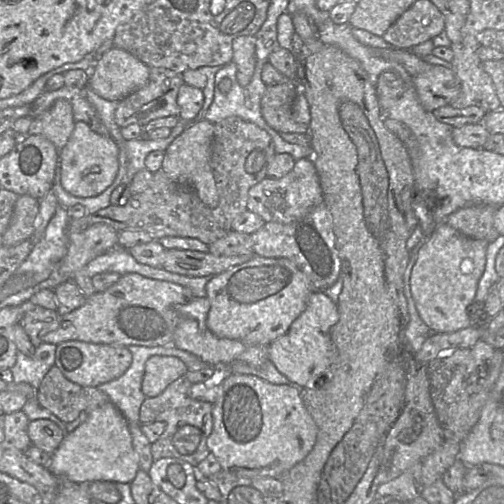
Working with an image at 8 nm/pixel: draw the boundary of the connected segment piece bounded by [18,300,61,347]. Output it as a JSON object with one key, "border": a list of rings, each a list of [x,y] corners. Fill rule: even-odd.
{"border":[[[30,300],[21,306],[19,324],[29,336],[32,344],[37,347],[43,343],[43,337],[59,328],[61,315],[55,310],[33,304]]]}

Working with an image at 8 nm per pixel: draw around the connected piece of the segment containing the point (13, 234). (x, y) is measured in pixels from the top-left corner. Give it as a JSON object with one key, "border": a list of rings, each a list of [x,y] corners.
{"border":[[[29,195],[18,196],[9,226],[2,235],[3,245],[14,246],[30,240],[35,230],[39,210],[39,200]]]}

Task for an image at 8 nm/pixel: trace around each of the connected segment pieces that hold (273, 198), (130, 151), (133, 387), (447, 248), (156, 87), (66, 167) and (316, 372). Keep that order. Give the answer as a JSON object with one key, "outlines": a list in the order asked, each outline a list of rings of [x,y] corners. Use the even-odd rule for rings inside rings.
{"outlines":[[[[310,158],[295,161],[293,169],[281,178],[264,178],[248,191],[247,209],[265,222],[289,224],[309,213],[323,202],[316,168]]],[[[180,119],[168,137],[159,140],[125,140],[127,154],[127,173],[122,182],[131,183],[134,175],[145,169],[145,159],[153,151],[164,152],[170,143],[186,129],[185,123]]],[[[171,345],[146,347],[128,346],[132,353],[132,362],[123,375],[112,381],[99,385],[97,388],[109,396],[110,401],[122,412],[129,424],[141,424],[140,407],[147,398],[142,392],[142,381],[145,364],[151,356],[175,356],[188,370],[199,370],[210,366],[196,355]]],[[[438,223],[433,233],[420,243],[417,259],[411,272],[410,287],[421,319],[434,333],[450,333],[470,327],[471,320],[467,307],[475,298],[478,282],[484,272],[489,242],[470,238],[447,223]]],[[[157,67],[149,68],[149,73],[145,86],[119,101],[114,120],[121,129],[132,124],[145,126],[158,118],[179,117],[177,96],[184,84],[182,75]]],[[[75,122],[67,144],[60,151],[59,167],[65,191],[76,197],[95,197],[113,183],[119,168],[119,149],[112,138],[95,133],[85,122]]],[[[313,291],[305,310],[294,320],[288,331],[267,346],[268,359],[290,382],[304,389],[318,388],[325,383],[333,361],[331,328],[338,322],[338,305],[322,291]]]]}

